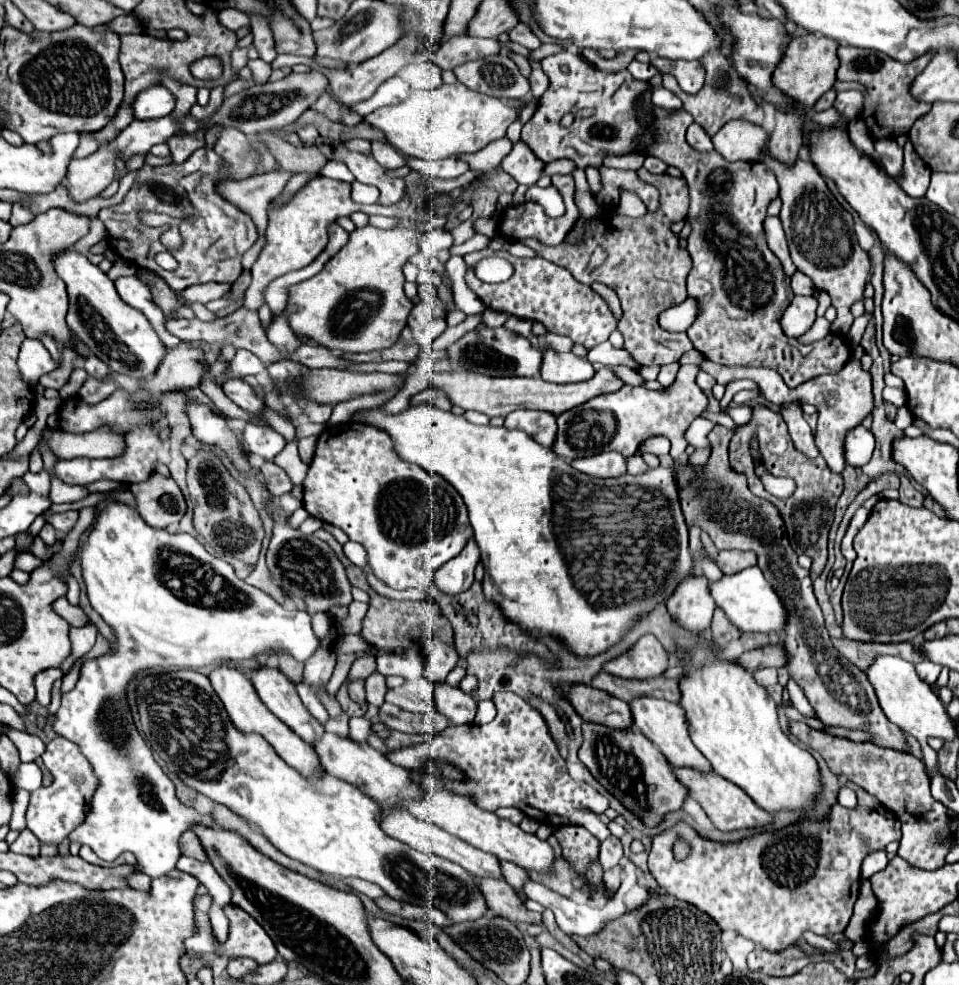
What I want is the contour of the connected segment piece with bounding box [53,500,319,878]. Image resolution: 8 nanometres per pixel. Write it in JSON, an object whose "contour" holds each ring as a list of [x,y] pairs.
{"contour":[[[107,500],[105,508],[97,514],[93,530],[81,546],[79,564],[91,606],[117,634],[117,650],[83,664],[79,682],[71,692],[63,694],[61,708],[55,716],[55,732],[81,748],[99,778],[99,790],[93,796],[85,822],[75,828],[69,838],[71,842],[87,844],[107,862],[113,862],[123,852],[133,852],[139,872],[157,878],[175,868],[181,856],[179,836],[187,832],[191,824],[205,822],[213,826],[215,822],[211,816],[197,814],[177,800],[173,782],[159,768],[149,746],[135,730],[125,700],[129,680],[137,672],[149,668],[219,666],[229,660],[247,660],[265,650],[277,652],[281,648],[293,654],[295,660],[307,662],[319,648],[319,640],[313,634],[311,616],[307,612],[285,610],[265,592],[239,580],[225,560],[211,556],[191,534],[169,534],[167,530],[151,528],[135,508],[121,502]]]}

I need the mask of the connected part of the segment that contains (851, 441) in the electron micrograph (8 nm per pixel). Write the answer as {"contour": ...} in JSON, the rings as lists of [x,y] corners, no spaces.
{"contour":[[[855,426],[845,434],[843,450],[845,450],[845,462],[853,468],[861,468],[871,460],[875,448],[875,438],[873,434],[863,426]]]}

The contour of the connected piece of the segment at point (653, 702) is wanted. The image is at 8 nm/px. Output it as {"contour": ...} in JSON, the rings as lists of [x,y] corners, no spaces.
{"contour":[[[635,698],[629,702],[631,708],[631,716],[633,716],[633,726],[643,732],[663,754],[665,758],[675,764],[675,766],[689,766],[701,772],[709,772],[711,766],[707,762],[707,758],[697,750],[697,746],[691,742],[689,738],[689,730],[687,730],[687,720],[683,714],[683,708],[675,702],[667,702],[661,698]]]}

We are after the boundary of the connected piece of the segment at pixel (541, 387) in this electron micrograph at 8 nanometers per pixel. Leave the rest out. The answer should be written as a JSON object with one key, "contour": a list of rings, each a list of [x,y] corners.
{"contour":[[[601,368],[595,372],[595,376],[587,382],[577,384],[551,384],[543,378],[487,378],[483,374],[471,374],[471,372],[447,372],[447,374],[435,374],[431,380],[433,386],[445,390],[455,406],[461,406],[463,410],[477,410],[493,416],[507,416],[517,408],[527,410],[547,410],[551,414],[561,414],[565,410],[571,410],[595,396],[611,394],[623,388],[623,380],[617,378],[617,374],[611,368]]]}

